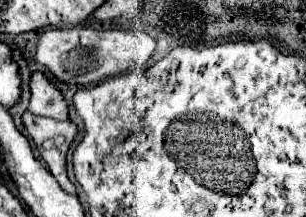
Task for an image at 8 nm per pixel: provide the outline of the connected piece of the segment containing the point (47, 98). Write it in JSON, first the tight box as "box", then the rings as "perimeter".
{"box":[28,73,68,119],"perimeter":[[[32,73],[30,77],[30,103],[28,111],[40,117],[52,117],[52,119],[68,119],[68,107],[62,97],[62,93],[42,75]]]}

